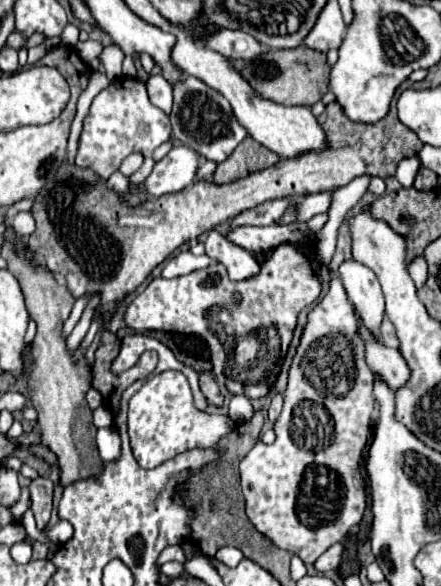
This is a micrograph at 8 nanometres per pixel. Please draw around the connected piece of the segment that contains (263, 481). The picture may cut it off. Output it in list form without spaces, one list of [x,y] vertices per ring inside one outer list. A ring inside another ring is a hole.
[[[333,278],[331,280],[331,288],[329,288],[327,296],[323,298],[323,304],[317,304],[317,308],[313,312],[309,312],[307,326],[305,326],[305,332],[301,336],[301,344],[299,344],[297,354],[293,358],[293,364],[291,364],[291,370],[289,370],[289,384],[287,384],[287,390],[285,390],[285,404],[283,404],[281,416],[275,422],[277,440],[273,444],[257,444],[251,450],[251,454],[247,454],[245,460],[241,462],[241,486],[243,486],[243,496],[245,496],[245,502],[247,502],[247,516],[249,516],[249,520],[275,546],[279,546],[281,550],[297,554],[305,564],[313,564],[329,546],[333,546],[335,542],[341,542],[345,536],[348,536],[353,524],[361,522],[367,506],[366,484],[363,482],[361,472],[359,472],[359,466],[361,466],[363,448],[367,444],[368,435],[371,431],[376,401],[373,398],[373,392],[371,392],[371,388],[373,388],[373,372],[369,372],[369,366],[365,364],[365,344],[361,344],[361,336],[357,336],[357,324],[359,324],[359,316],[357,316],[353,304],[349,302],[349,298],[345,294],[345,288],[343,288],[341,280]],[[305,400],[321,404],[329,412],[333,424],[317,424],[317,404],[301,404]]]

